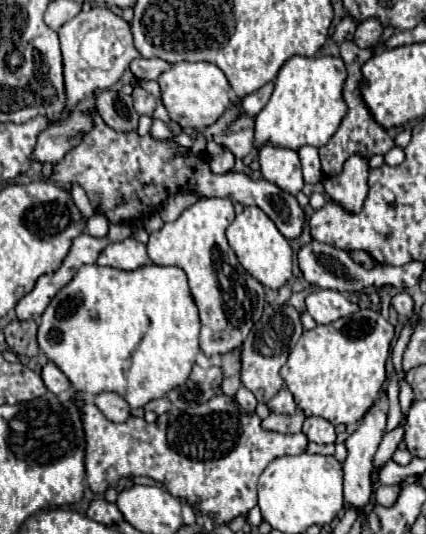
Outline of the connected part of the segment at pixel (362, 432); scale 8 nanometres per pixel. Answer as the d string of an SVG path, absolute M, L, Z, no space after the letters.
M381 392L377 402L365 412L363 420L359 422L359 426L351 432L351 436L345 440L347 446L347 460L343 462L343 496L345 502L353 504L355 508L361 508L363 504L369 502L371 496L371 470L373 470L373 456L379 448L379 442L385 434L385 426L387 426L387 410L389 410L389 398L387 392Z

